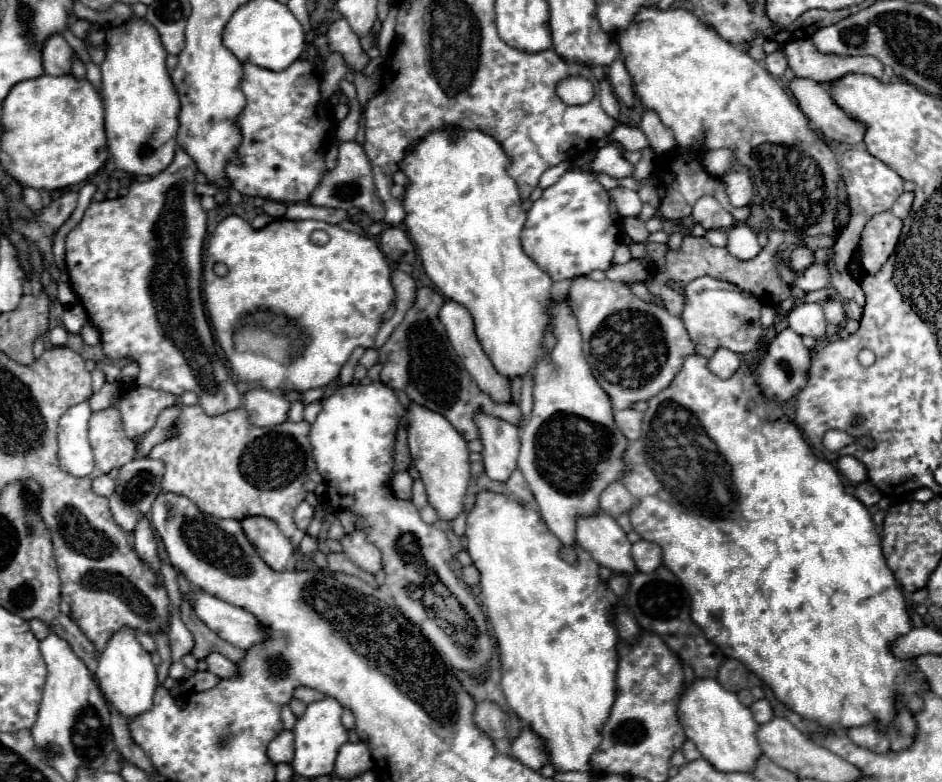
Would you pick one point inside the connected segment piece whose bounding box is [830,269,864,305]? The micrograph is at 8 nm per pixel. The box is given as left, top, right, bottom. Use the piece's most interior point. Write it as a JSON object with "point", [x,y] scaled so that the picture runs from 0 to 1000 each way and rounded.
{"point":[900,370]}

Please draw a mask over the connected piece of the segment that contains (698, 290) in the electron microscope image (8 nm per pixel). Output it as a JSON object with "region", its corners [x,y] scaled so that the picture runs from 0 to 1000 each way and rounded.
{"region":[[[741,354],[728,367],[728,390],[724,410],[732,426],[732,434],[739,439],[743,454],[754,457],[762,444],[771,444],[779,451],[794,451],[805,446],[809,436],[807,395],[809,387],[794,372],[781,367],[779,362],[764,359],[758,354]]]}

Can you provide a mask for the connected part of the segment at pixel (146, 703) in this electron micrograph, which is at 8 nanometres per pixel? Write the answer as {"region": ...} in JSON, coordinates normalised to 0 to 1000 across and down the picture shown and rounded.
{"region":[[[132,802],[115,820],[110,835],[104,840],[104,855],[100,858],[100,866],[110,894],[136,922],[161,907],[161,889],[168,879],[166,850],[161,848],[159,835],[153,832],[151,825],[146,822],[144,807]]]}

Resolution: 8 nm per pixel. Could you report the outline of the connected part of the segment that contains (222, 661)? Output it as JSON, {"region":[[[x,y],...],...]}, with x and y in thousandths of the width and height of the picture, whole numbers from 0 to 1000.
{"region":[[[223,835],[223,840],[219,840],[219,848],[221,848],[221,858],[225,858],[227,863],[236,866],[236,868],[251,868],[253,866],[253,855],[251,850],[236,840],[234,835]]]}

